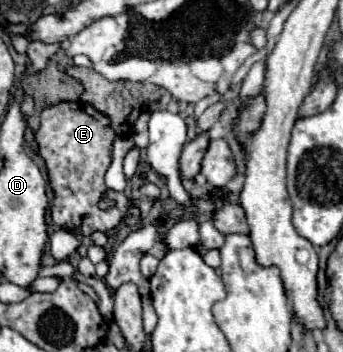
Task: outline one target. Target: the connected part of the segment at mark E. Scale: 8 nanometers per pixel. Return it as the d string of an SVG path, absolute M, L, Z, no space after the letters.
M59 103L53 107L43 109L41 125L35 133L39 155L45 159L49 181L53 187L53 205L51 217L53 223L69 229L79 231L83 235L91 235L91 231L111 231L115 229L127 213L139 215L139 209L129 205L129 199L119 193L113 199L113 207L101 209L99 203L107 191L105 187L105 171L111 163L111 147L115 141L115 131L111 129L109 117L99 113L87 103Z

